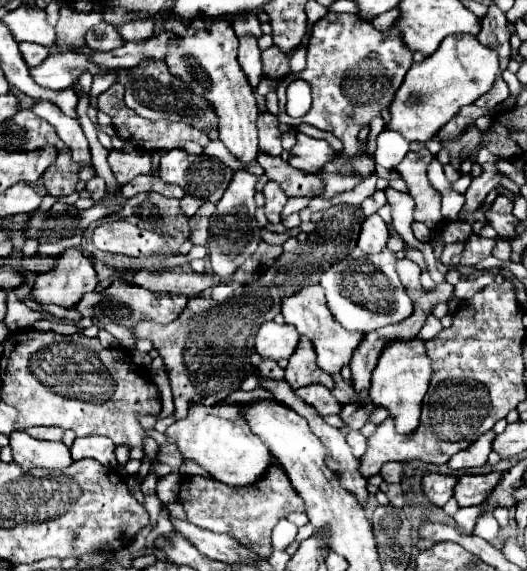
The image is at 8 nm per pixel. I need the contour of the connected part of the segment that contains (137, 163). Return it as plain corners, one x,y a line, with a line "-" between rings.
135,150
131,154
127,152
109,152
109,166
119,182
119,186
129,184
139,174
153,174
151,166
151,152

